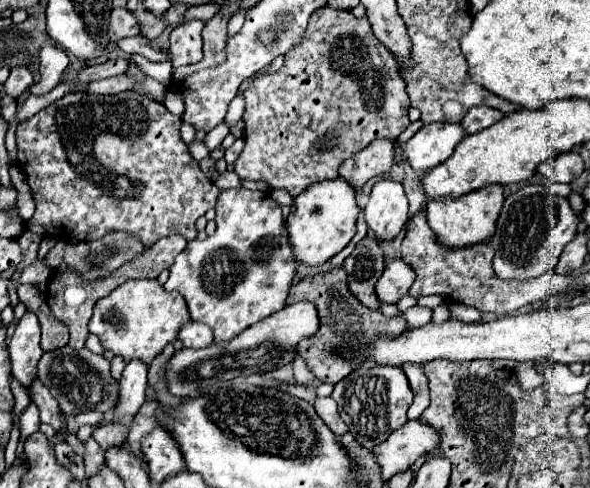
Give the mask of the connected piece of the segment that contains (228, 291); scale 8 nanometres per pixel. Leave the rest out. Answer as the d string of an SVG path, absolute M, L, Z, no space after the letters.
M228 189L222 191L216 203L216 233L204 241L190 241L182 253L178 253L170 267L170 277L164 285L166 291L178 291L186 299L190 317L206 323L214 331L216 343L234 339L246 327L274 315L284 307L292 279L296 275L296 259L290 249L286 223L280 205L262 191Z

